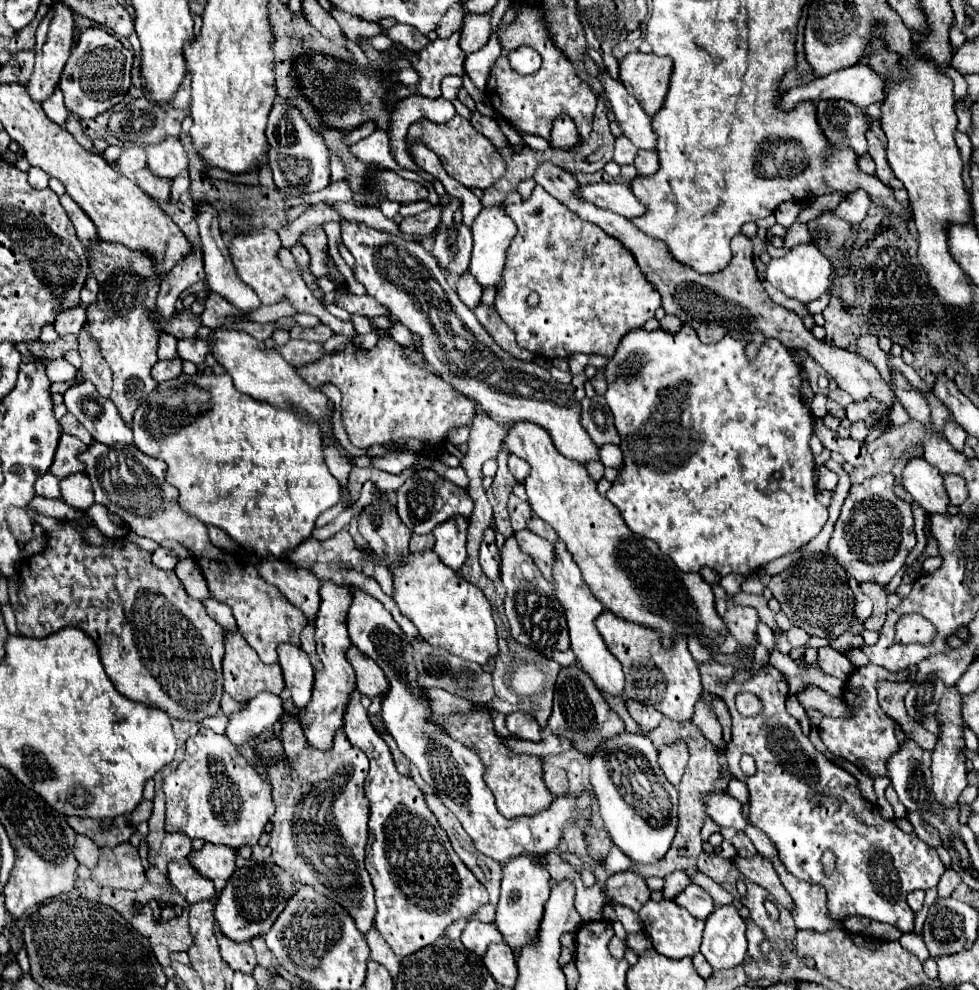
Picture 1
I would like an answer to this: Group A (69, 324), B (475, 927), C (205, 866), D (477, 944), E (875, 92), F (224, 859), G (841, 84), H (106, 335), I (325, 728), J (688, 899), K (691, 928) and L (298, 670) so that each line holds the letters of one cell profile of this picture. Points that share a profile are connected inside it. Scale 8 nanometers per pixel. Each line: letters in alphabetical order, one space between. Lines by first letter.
A
B D
C F
E G
H
I
J
K
L

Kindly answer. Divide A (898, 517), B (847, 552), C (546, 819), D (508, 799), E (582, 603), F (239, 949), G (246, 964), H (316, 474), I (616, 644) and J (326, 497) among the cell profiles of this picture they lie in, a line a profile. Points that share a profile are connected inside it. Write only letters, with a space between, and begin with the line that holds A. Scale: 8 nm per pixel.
A B
C
D
E
F G
H J
I

